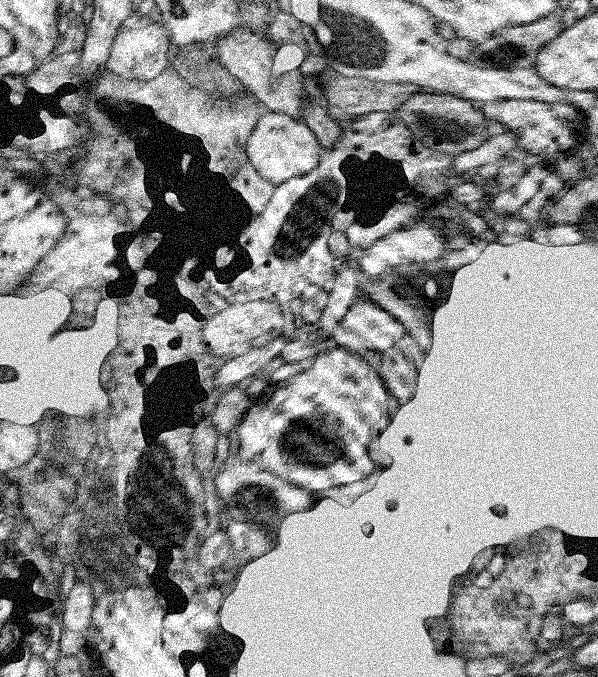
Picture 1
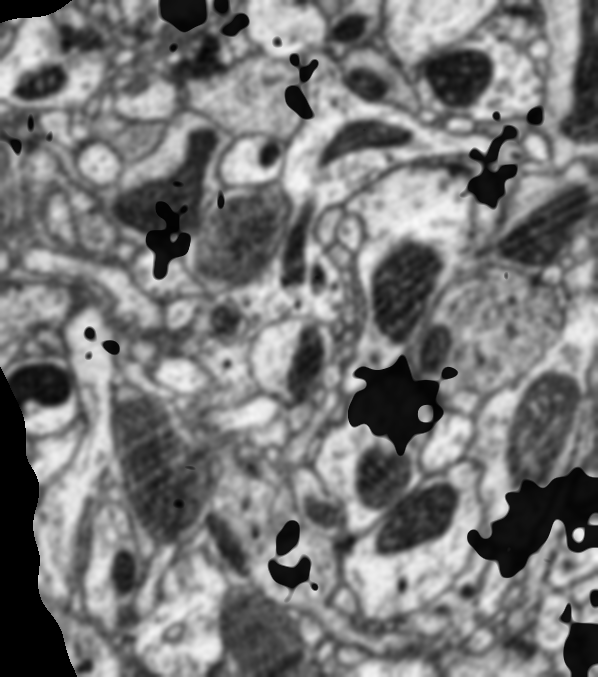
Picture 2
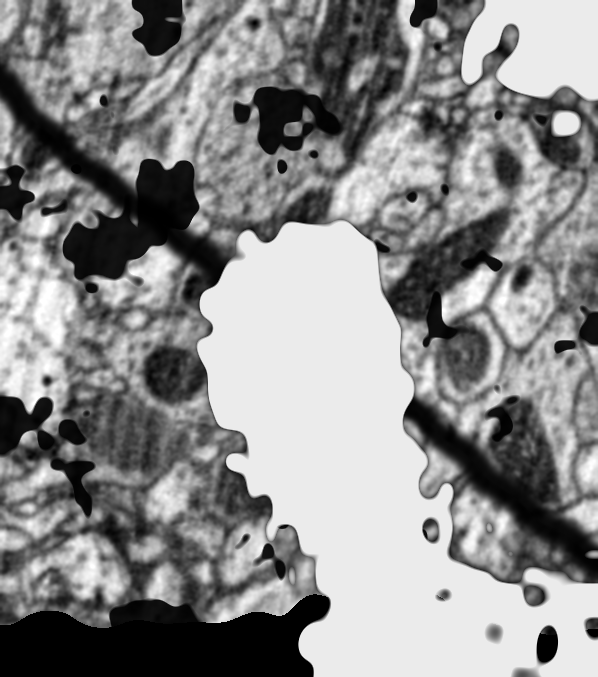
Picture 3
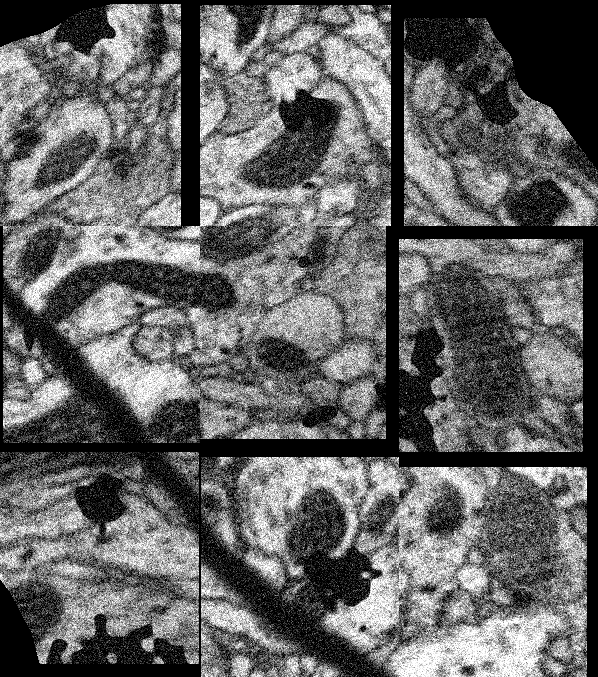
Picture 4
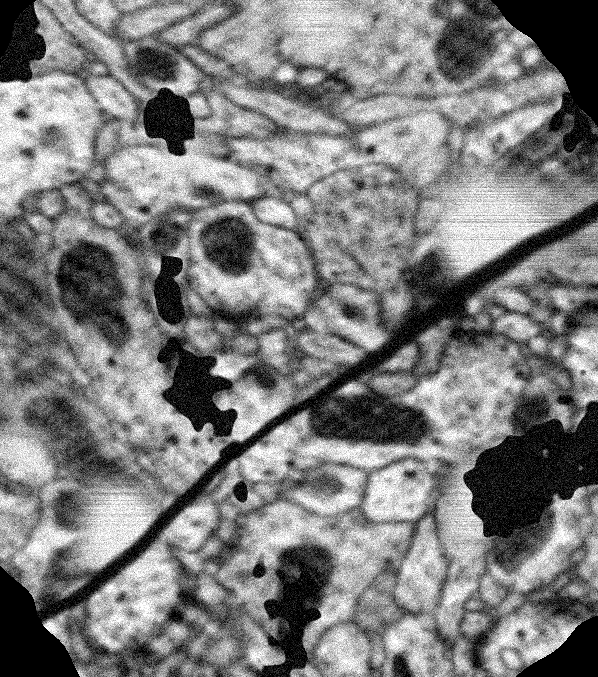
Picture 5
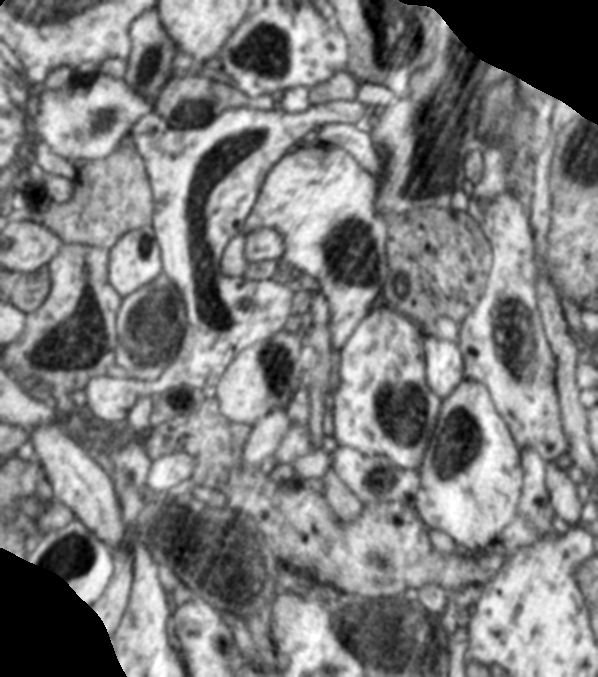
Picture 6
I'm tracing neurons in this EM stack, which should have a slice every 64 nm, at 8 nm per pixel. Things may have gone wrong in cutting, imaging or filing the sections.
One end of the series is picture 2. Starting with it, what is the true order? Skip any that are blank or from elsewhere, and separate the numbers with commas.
2, 6, 4, 3, 5, 1

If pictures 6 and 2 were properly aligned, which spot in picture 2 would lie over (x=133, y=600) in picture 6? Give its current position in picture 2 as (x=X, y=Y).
(x=73, y=461)

